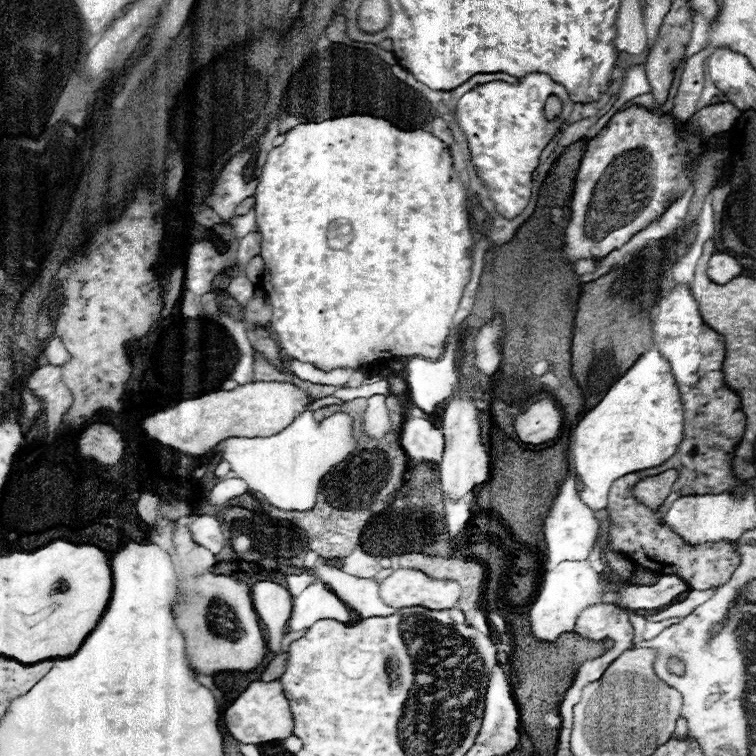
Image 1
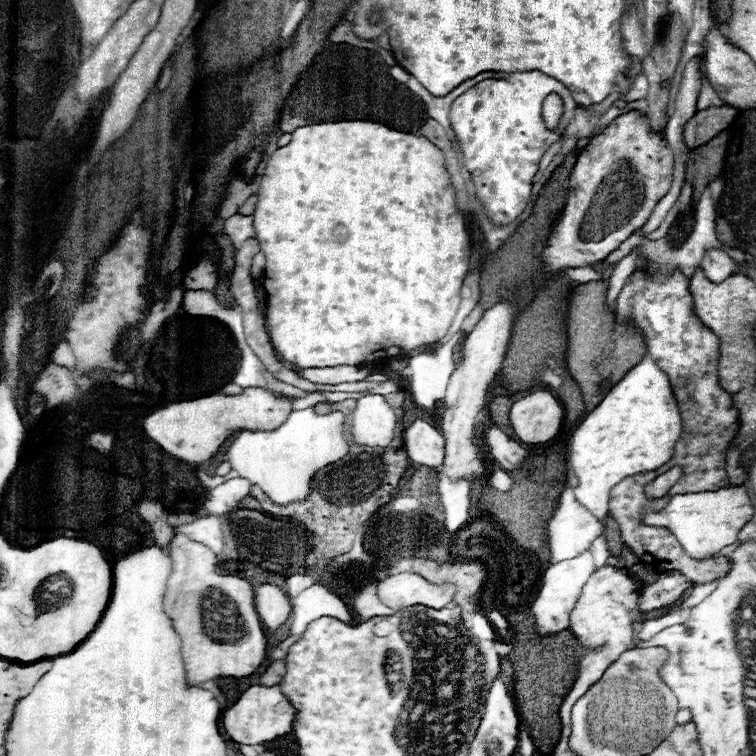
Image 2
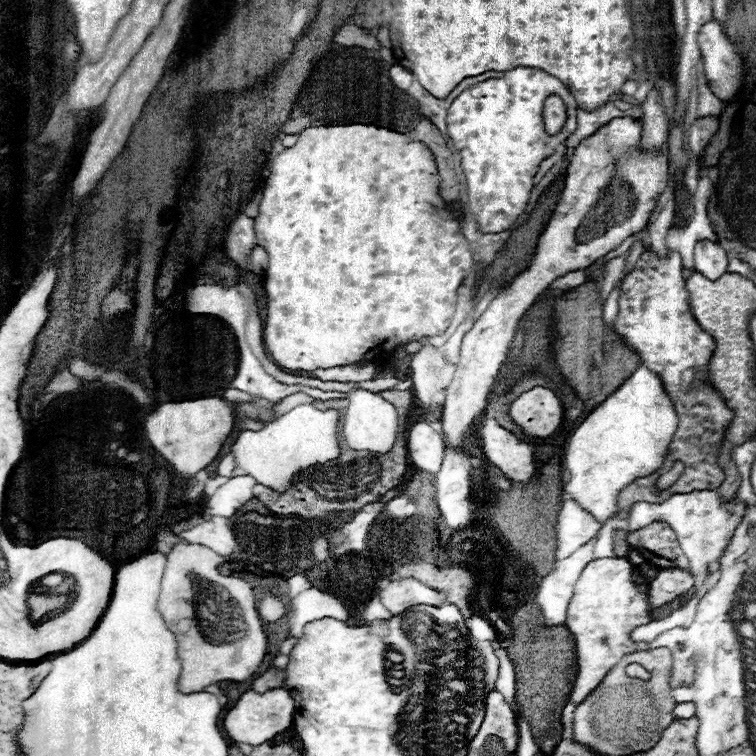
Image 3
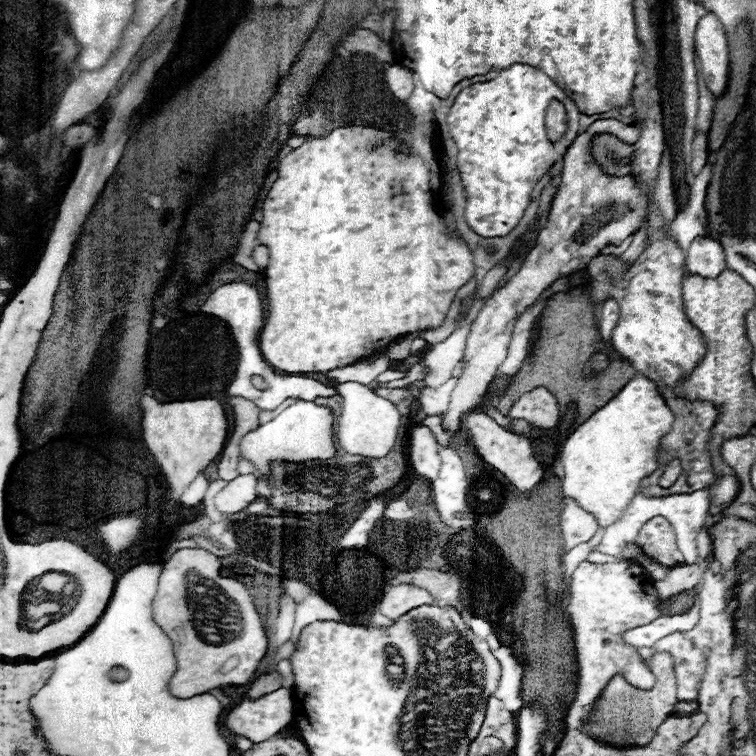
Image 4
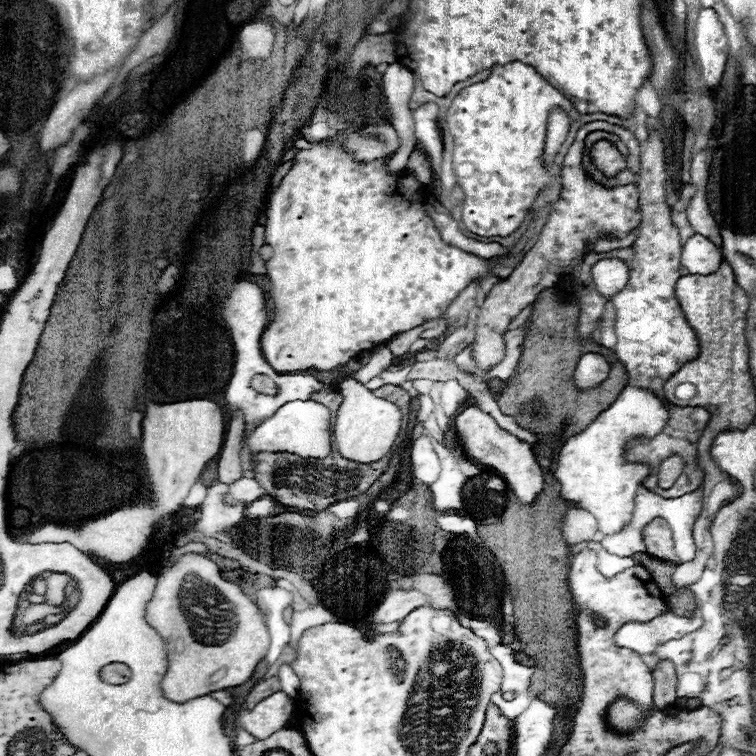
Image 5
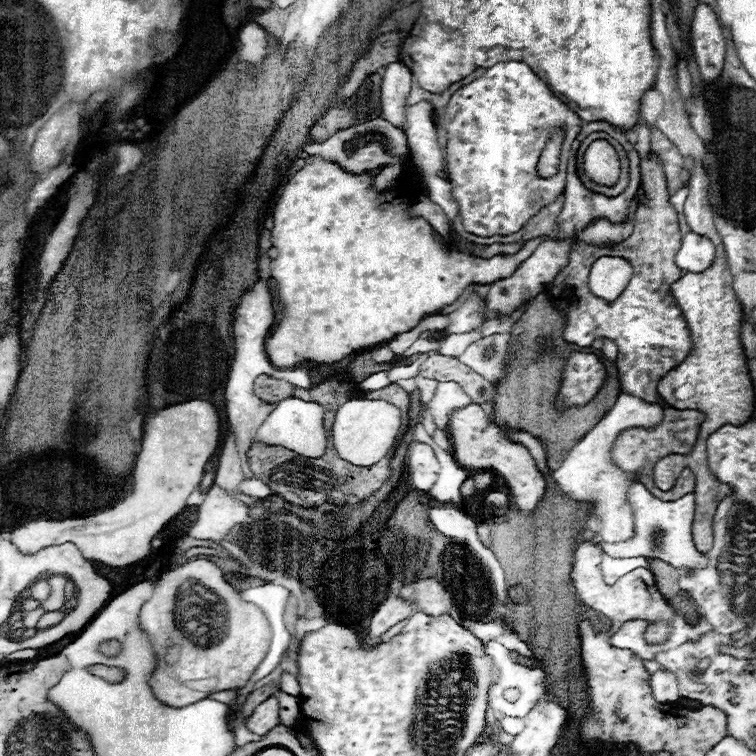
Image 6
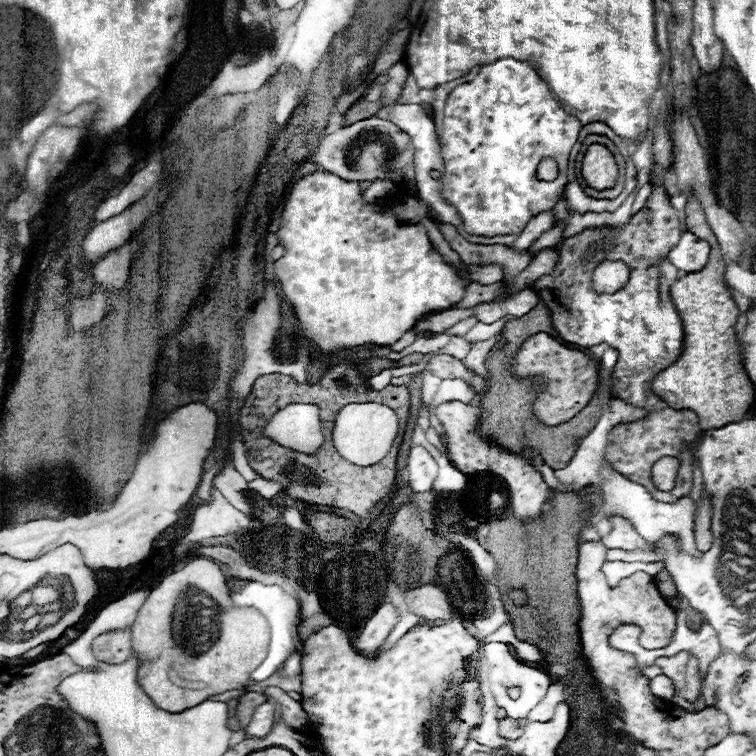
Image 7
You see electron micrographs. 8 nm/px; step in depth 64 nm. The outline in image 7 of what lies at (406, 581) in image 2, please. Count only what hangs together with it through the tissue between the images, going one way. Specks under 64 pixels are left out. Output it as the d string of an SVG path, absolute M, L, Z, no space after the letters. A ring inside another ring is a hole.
M390 604L380 606L372 614L372 618L360 628L360 632L352 638L352 646L364 656L376 656L382 650L382 644L390 634L392 626L398 622L398 618L398 612Z

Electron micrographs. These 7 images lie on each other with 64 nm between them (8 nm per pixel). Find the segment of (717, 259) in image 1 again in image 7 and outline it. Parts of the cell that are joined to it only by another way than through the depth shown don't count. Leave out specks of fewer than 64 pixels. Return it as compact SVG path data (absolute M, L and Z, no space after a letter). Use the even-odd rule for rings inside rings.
M684 232L680 242L670 250L668 260L682 272L698 272L706 266L710 256L710 244L700 240L692 232Z

